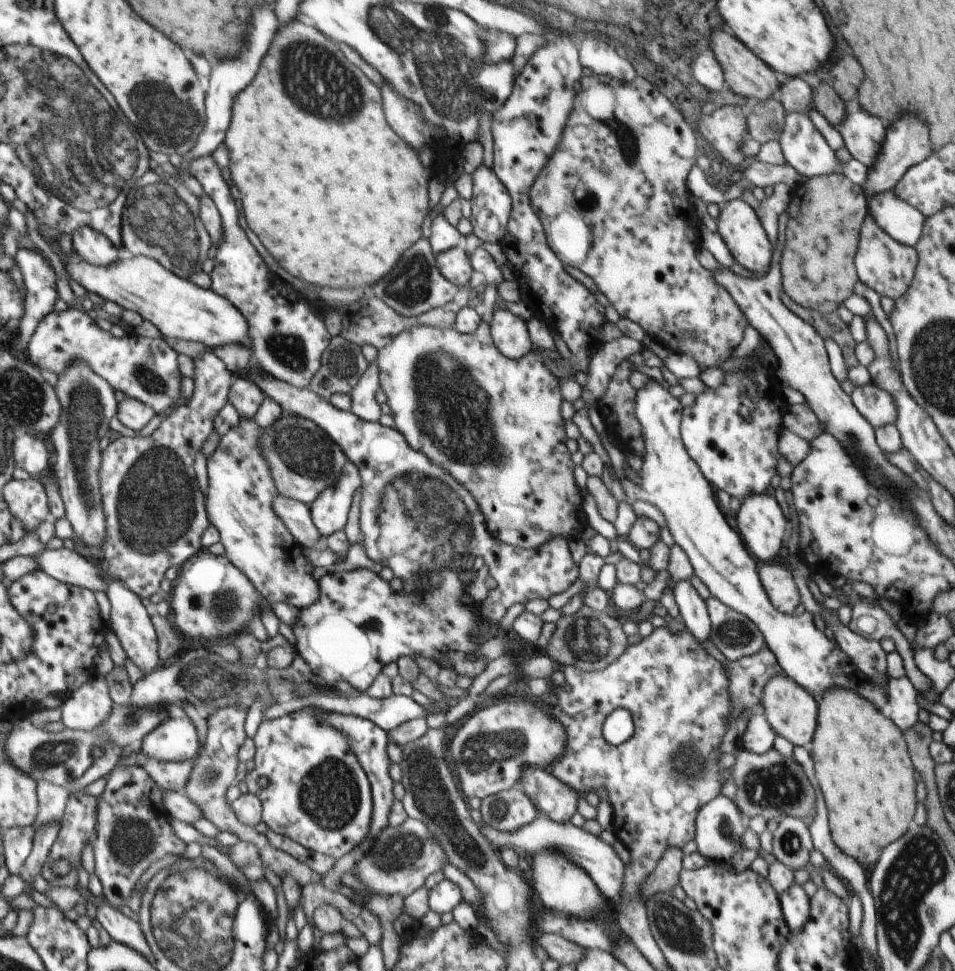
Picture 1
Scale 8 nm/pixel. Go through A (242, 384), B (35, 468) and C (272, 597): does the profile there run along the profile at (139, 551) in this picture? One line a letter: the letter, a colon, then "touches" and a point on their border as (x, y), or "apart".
A: touches (229, 390)
B: apart
C: touches (205, 508)

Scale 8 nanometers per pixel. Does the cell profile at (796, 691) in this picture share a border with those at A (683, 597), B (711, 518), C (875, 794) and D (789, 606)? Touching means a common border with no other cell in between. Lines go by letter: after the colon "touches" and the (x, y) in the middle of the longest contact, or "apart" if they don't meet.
A: apart
B: touches (801, 686)
C: touches (816, 724)
D: apart

